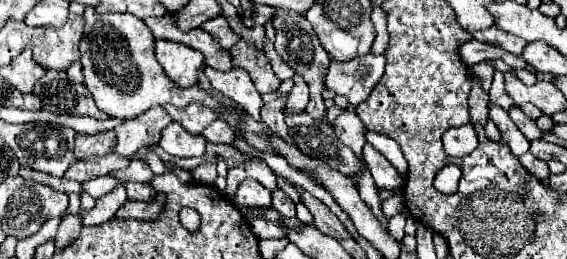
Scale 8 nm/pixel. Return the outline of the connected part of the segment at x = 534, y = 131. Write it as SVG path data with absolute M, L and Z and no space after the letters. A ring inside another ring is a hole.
M514 106L510 112L510 118L514 120L514 124L520 128L520 132L528 138L528 140L536 140L536 138L542 138L546 134L546 130L540 130L538 124L534 120L530 120L518 106Z

